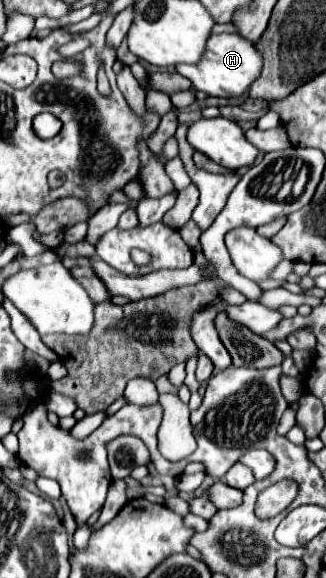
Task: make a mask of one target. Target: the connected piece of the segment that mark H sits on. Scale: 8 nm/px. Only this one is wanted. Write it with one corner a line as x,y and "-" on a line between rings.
212,34
206,42
206,50
196,64
178,64
176,72
192,82
196,90
206,92
208,96
218,98
236,98
244,94
250,84
260,76
262,68
262,56
260,52
238,34

